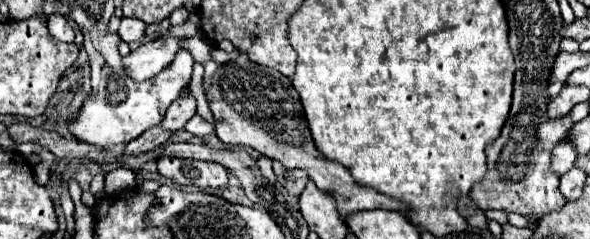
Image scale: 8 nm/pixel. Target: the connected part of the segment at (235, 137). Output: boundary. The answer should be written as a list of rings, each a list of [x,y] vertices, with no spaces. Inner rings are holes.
[[[240,54],[234,62],[226,62],[216,70],[212,78],[210,110],[214,114],[216,134],[224,144],[254,148],[256,152],[282,162],[286,168],[306,170],[320,190],[326,190],[334,196],[340,218],[346,220],[350,214],[374,208],[396,212],[406,210],[402,202],[392,200],[390,196],[384,196],[372,188],[358,186],[344,166],[326,160],[312,142],[304,108],[292,82],[278,74],[278,70],[252,62],[248,54]]]

